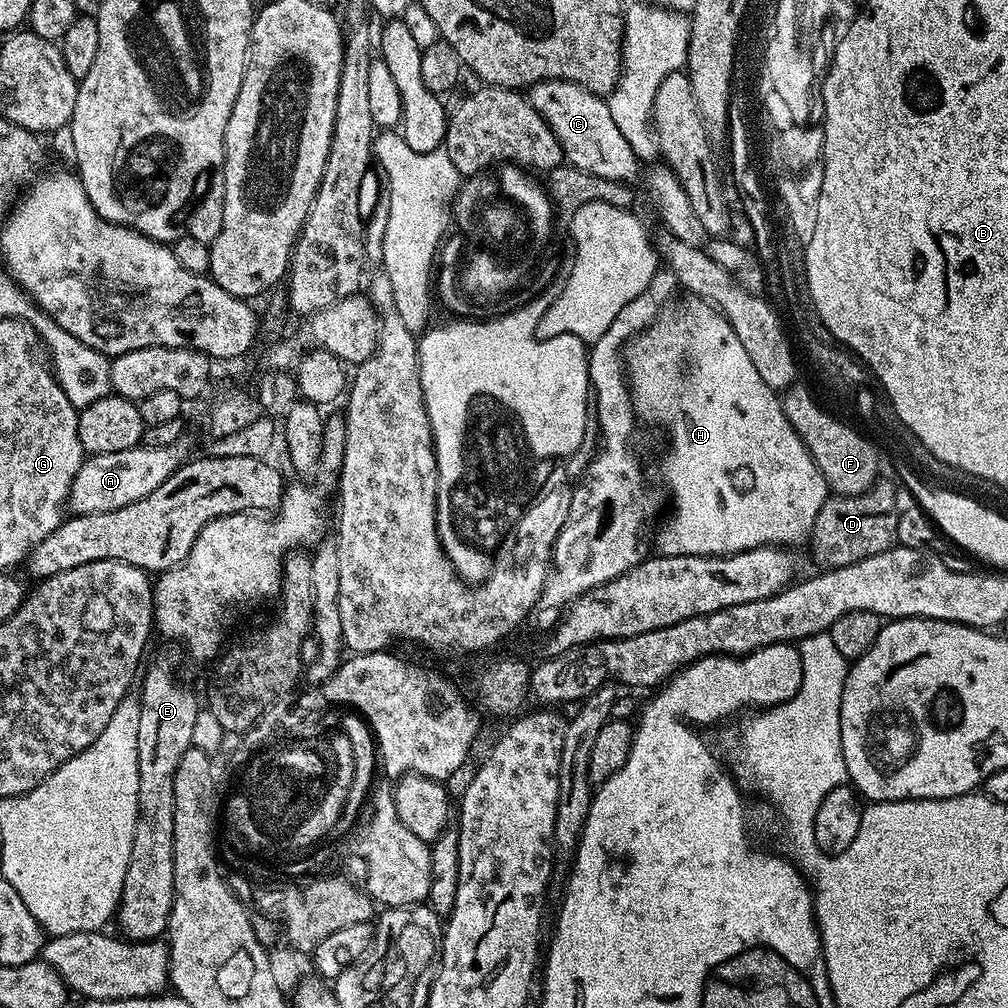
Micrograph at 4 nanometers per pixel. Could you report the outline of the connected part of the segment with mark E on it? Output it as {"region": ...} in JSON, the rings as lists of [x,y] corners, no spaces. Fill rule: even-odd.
{"region":[[[152,664],[143,673],[144,685],[138,688],[138,822],[134,830],[134,850],[120,895],[118,921],[123,935],[132,942],[163,937],[176,897],[174,874],[174,776],[182,754],[193,747],[196,719],[202,704],[176,677],[168,664]]]}

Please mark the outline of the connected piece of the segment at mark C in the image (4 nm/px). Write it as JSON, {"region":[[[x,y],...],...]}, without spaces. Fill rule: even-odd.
{"region":[[[543,80],[527,89],[526,95],[546,126],[554,130],[554,138],[558,138],[567,163],[607,180],[632,182],[639,174],[642,161],[634,154],[630,142],[626,142],[626,134],[618,130],[603,95],[586,90],[573,80]]]}

